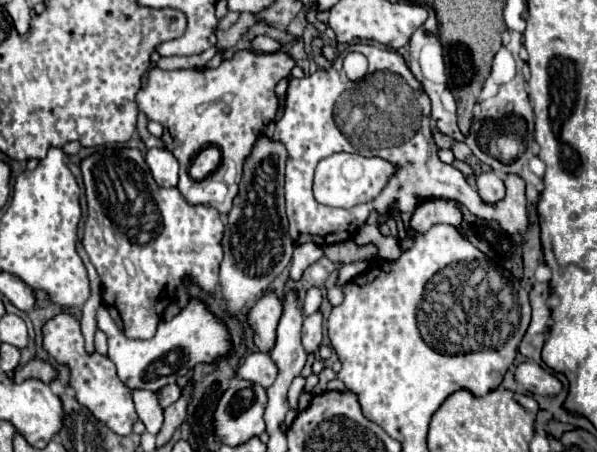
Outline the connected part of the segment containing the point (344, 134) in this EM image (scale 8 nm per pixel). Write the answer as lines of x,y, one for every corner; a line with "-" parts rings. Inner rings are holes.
355,44
353,52
361,52
369,60
369,70
361,80
351,82
343,78
341,56
335,60
331,70
317,70
305,78
291,78
285,94
283,116
275,124
273,138
287,148
285,208
293,244
299,246
311,240
317,246
329,246
351,240
357,234
357,228
367,222
373,208
381,214
387,210
389,200
397,200
399,210
407,214
413,212
415,204
423,198
451,198
461,202
471,214
499,222
499,226
509,234
525,232
529,220
523,178
507,174
505,198
495,204
483,204
479,194
467,184
465,176
451,164
443,164
439,160
439,148
431,134
431,100
423,92
421,82
407,68
405,58
395,50
365,44
-
335,152
379,156
391,162
397,170
381,194
371,202
359,204
351,210
323,206
313,198
311,178
317,162

